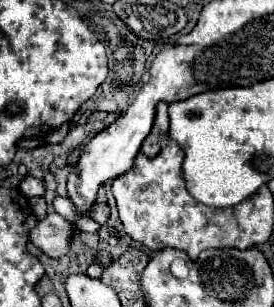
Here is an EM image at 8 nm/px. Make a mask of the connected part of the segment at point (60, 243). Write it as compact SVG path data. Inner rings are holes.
M47 214L29 232L29 242L43 250L49 258L61 258L71 252L71 226L59 214Z

